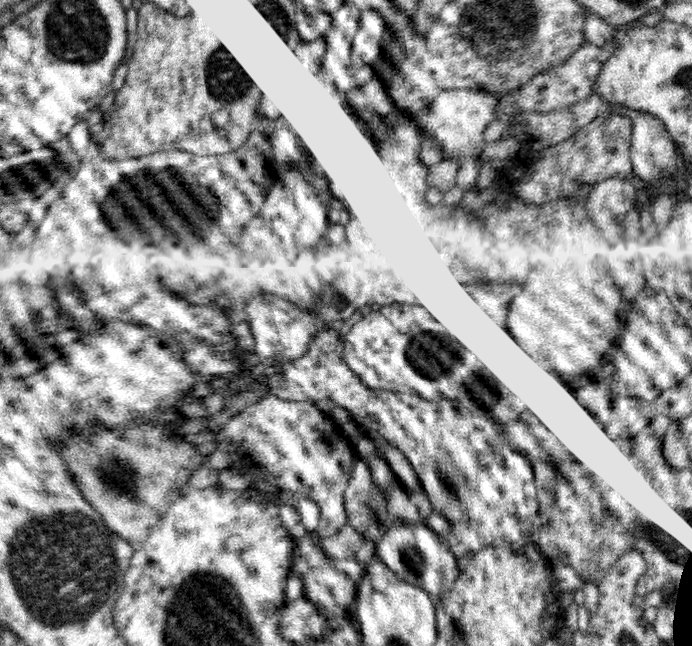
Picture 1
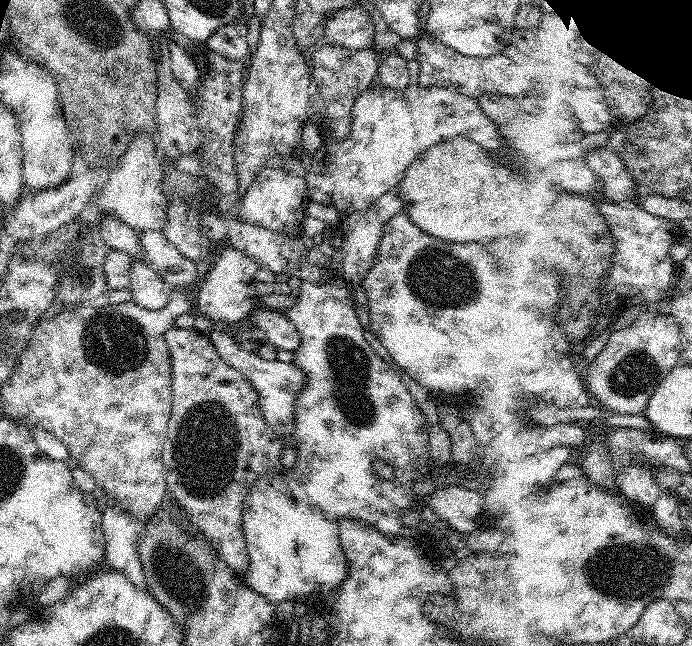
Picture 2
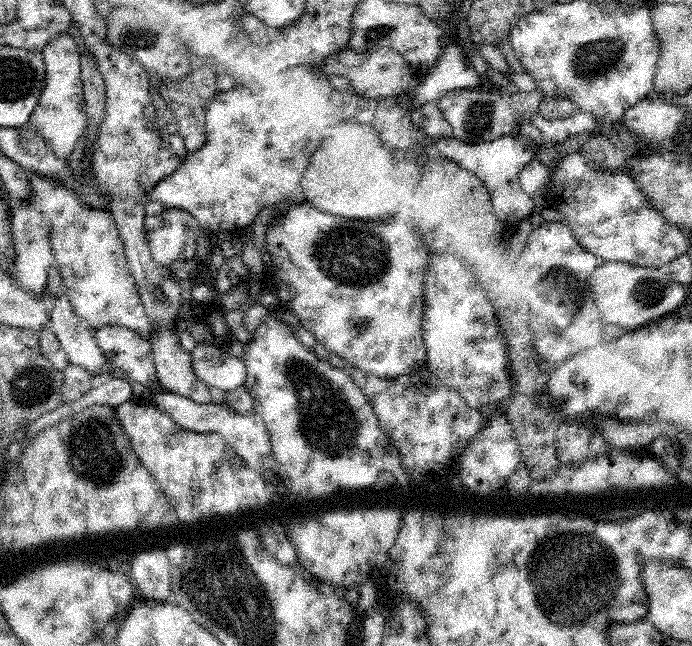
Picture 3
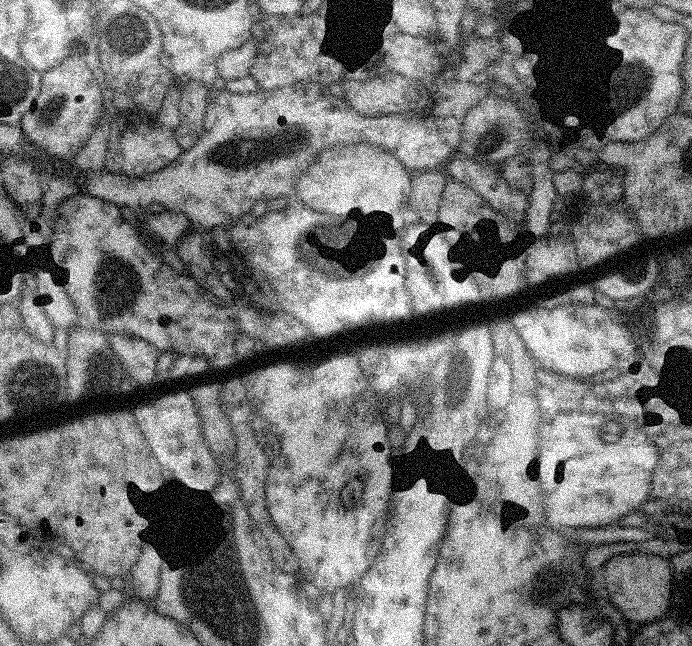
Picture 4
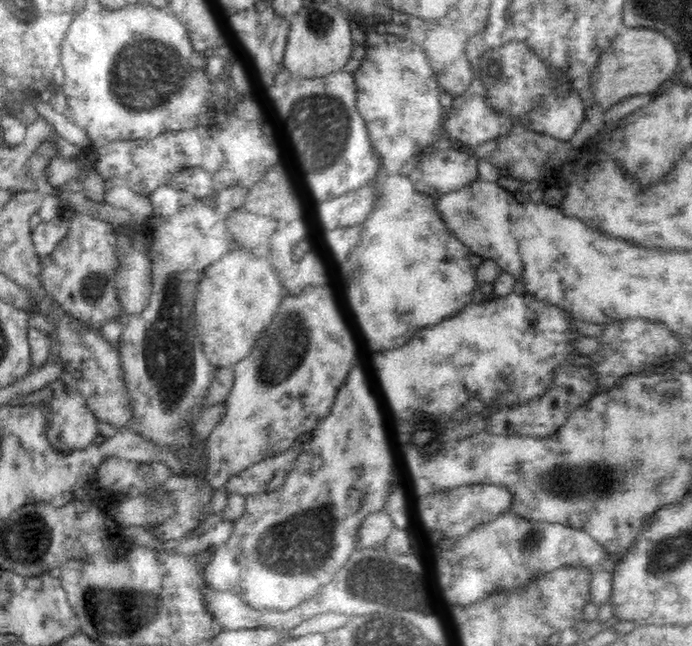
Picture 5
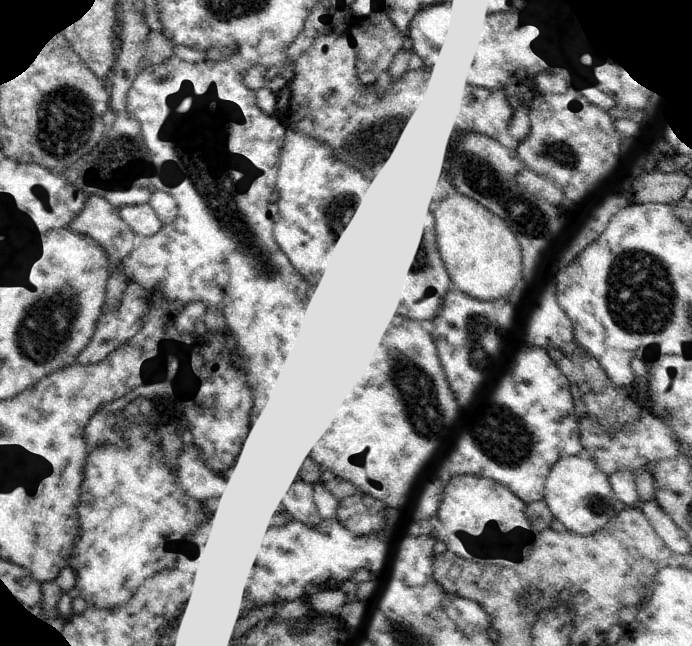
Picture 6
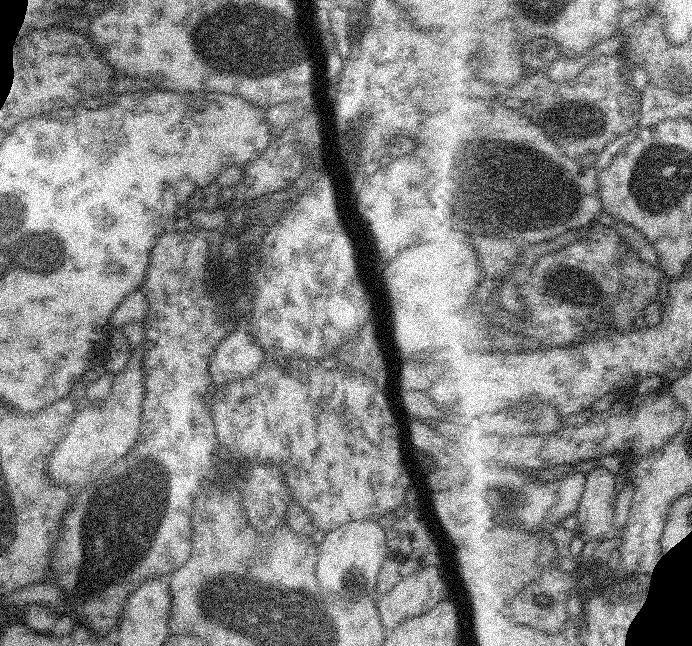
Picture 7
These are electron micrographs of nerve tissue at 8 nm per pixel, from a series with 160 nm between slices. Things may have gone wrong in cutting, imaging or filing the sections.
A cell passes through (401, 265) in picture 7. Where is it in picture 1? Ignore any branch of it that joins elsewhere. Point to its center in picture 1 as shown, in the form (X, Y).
(563, 316)

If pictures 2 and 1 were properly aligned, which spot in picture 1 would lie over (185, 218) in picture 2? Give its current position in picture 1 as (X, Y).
(395, 53)

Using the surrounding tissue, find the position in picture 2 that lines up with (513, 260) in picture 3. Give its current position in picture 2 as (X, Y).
(610, 326)

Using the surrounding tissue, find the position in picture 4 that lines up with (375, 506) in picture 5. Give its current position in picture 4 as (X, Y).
(167, 365)

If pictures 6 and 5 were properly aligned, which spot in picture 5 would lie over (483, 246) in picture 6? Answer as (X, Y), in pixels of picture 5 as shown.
(239, 308)

